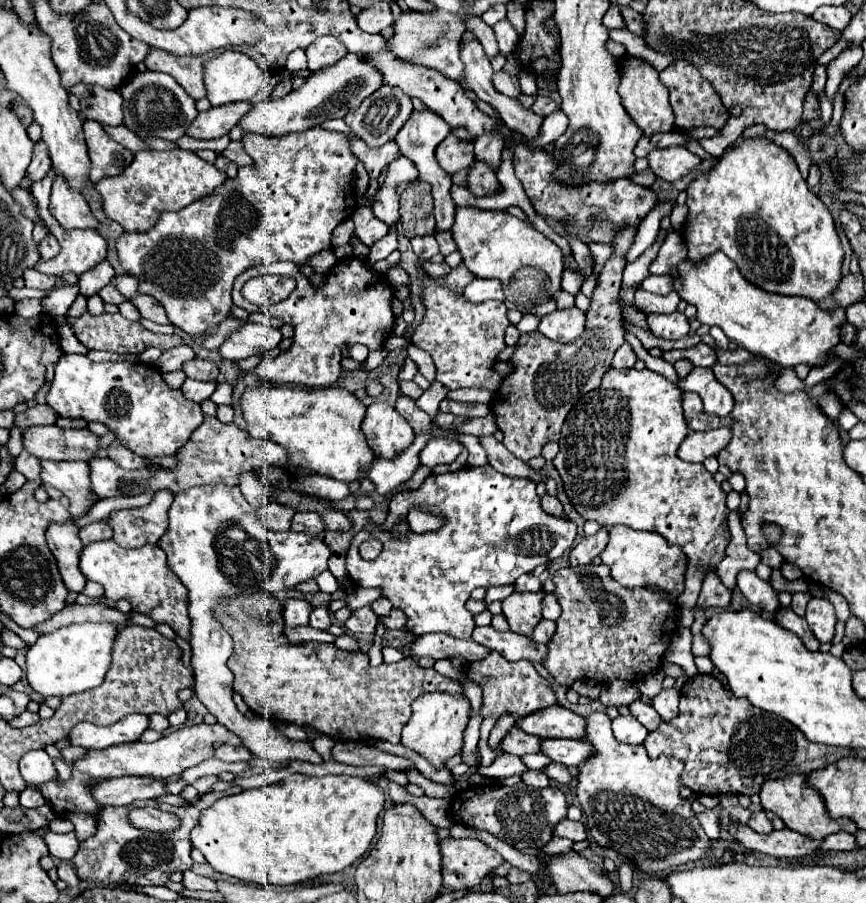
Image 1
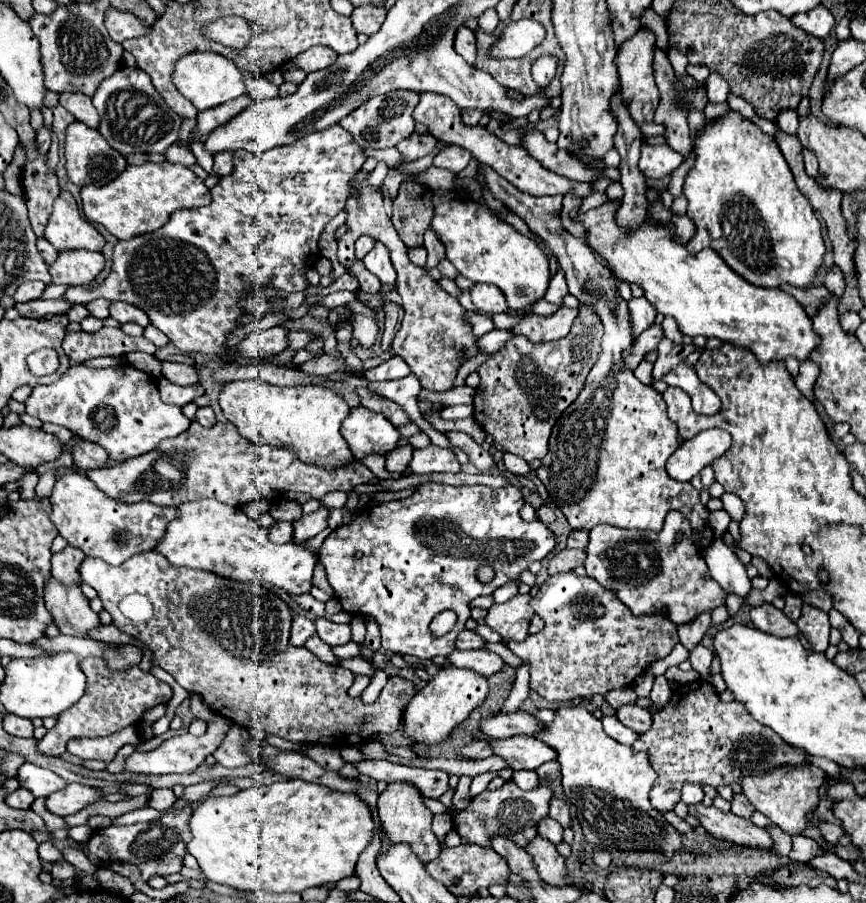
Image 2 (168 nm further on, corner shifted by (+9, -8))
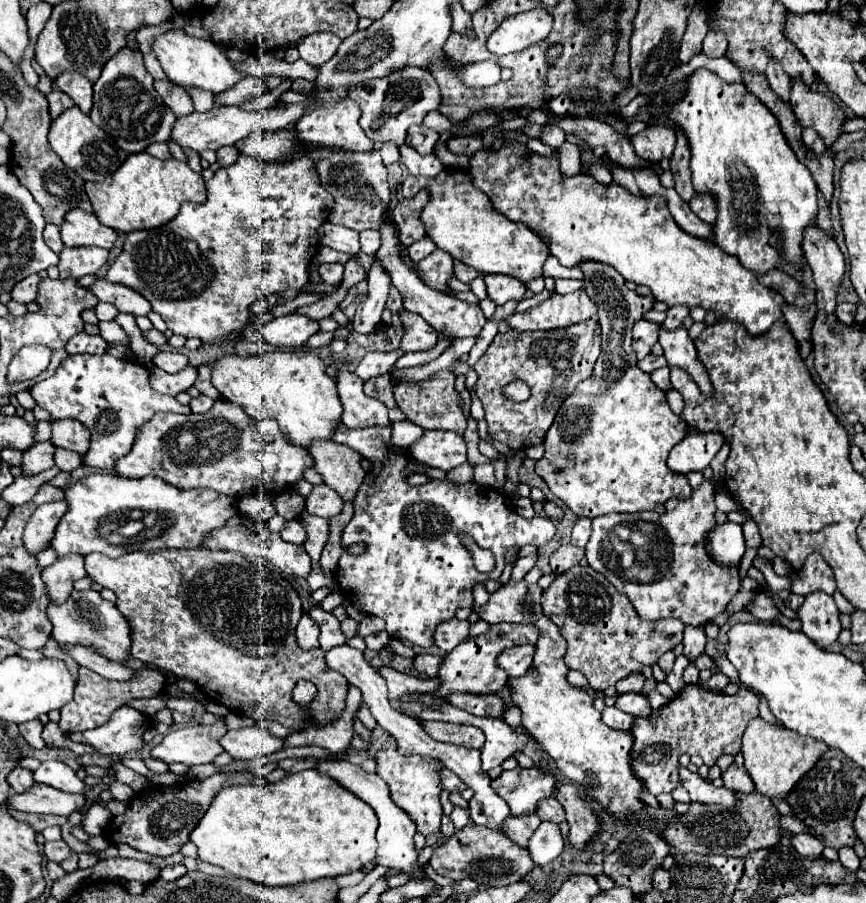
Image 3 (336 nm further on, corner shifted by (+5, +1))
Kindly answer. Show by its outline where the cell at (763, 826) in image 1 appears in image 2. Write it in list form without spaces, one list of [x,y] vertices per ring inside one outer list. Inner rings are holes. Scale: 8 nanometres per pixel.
[[[734,795],[732,813],[736,813],[738,817],[744,817],[744,819],[750,819],[752,813],[754,813],[754,807],[750,805],[750,801],[744,795]]]

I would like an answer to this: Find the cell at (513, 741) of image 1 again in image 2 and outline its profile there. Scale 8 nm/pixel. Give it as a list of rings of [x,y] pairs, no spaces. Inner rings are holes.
[[[478,739],[478,741],[472,741],[470,745],[462,747],[462,757],[466,759],[484,759],[484,757],[492,757],[494,755],[494,749],[488,741],[484,739]]]

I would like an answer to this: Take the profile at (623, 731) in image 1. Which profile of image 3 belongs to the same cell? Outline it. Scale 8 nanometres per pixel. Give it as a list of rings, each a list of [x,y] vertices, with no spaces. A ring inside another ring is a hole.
[[[604,708],[602,710],[602,722],[614,730],[630,730],[630,724],[634,722],[634,716],[618,710],[618,708]]]

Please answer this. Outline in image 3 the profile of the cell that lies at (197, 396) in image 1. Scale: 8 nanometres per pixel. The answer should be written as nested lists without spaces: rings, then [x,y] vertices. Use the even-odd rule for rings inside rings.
[[[188,364],[184,368],[184,372],[178,372],[178,374],[166,374],[166,372],[158,370],[158,368],[152,368],[152,372],[150,372],[150,384],[160,394],[176,396],[180,392],[186,392],[194,384],[196,376],[198,376],[198,368],[194,368],[192,364]]]

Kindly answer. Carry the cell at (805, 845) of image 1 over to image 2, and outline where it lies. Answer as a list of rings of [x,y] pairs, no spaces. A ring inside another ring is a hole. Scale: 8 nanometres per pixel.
[[[702,803],[690,805],[688,809],[690,809],[690,815],[694,815],[712,837],[718,837],[732,845],[756,847],[762,851],[770,851],[774,845],[766,829],[760,829],[752,825],[748,819],[742,819],[734,813],[722,813],[714,805],[704,807]]]

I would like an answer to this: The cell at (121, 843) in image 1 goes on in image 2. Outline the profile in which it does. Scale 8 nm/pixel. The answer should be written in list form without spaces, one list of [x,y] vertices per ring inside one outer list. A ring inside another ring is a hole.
[[[194,803],[186,805],[178,815],[162,815],[160,823],[136,823],[136,825],[110,825],[92,833],[90,841],[82,845],[82,851],[92,861],[94,867],[108,867],[114,861],[128,863],[140,869],[144,881],[154,875],[166,877],[180,873],[182,859],[186,855],[186,845],[192,839],[188,831],[188,819],[192,815]]]

